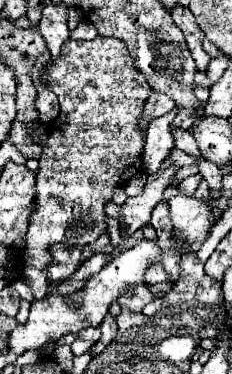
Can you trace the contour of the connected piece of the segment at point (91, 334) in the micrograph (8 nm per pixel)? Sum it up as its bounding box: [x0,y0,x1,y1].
[70,327,100,355]

